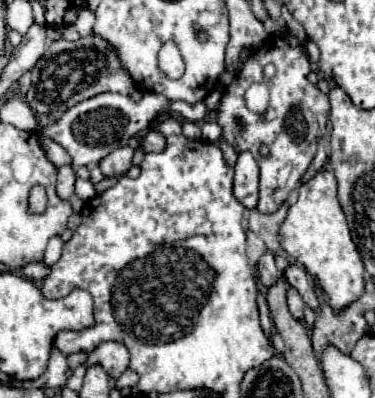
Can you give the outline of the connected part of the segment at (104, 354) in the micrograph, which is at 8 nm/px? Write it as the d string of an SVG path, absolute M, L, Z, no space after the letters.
M102 342L94 352L88 354L86 360L86 366L96 366L96 364L100 364L108 376L118 380L130 364L128 348L120 342Z

